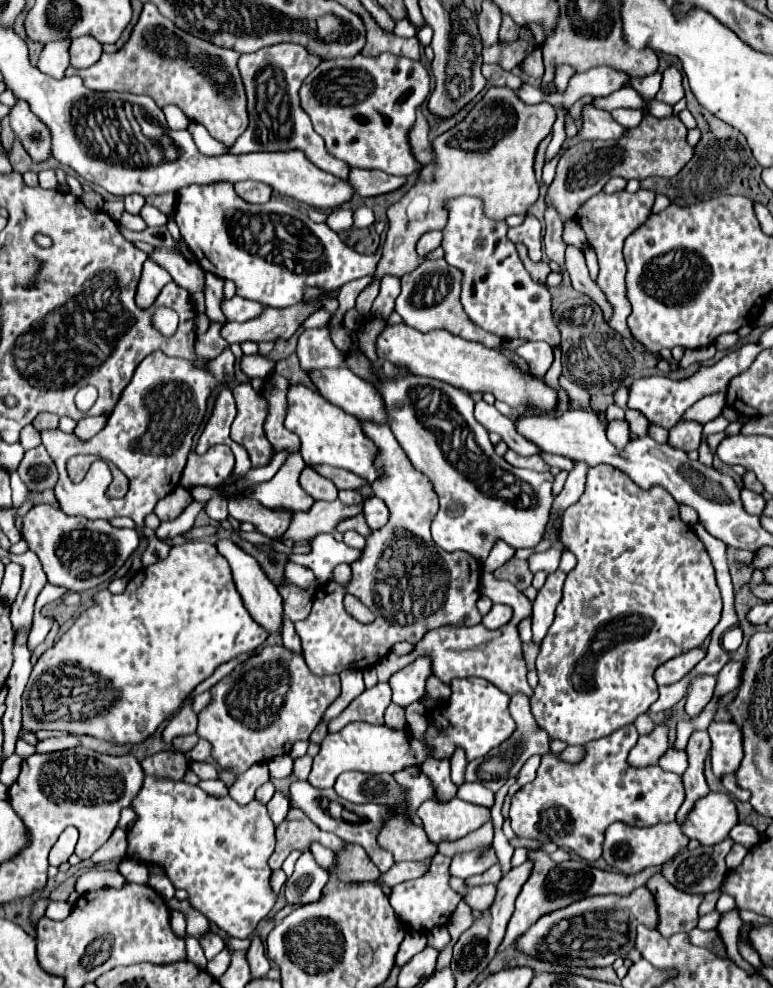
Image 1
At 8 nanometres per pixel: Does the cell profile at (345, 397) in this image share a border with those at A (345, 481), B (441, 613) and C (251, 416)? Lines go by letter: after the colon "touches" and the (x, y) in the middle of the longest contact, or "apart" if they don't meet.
A: apart
B: touches (375, 422)
C: apart

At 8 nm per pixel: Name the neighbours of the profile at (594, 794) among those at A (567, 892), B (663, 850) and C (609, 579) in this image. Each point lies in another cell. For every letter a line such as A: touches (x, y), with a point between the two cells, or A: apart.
A: touches (581, 859)
B: touches (628, 824)
C: touches (609, 733)

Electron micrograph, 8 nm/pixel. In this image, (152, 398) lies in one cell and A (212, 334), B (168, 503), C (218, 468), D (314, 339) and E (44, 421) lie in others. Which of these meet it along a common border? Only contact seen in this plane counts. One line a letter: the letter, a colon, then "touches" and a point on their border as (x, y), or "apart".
A: touches (218, 354)
B: touches (163, 496)
C: touches (185, 465)
D: apart
E: touches (48, 428)

